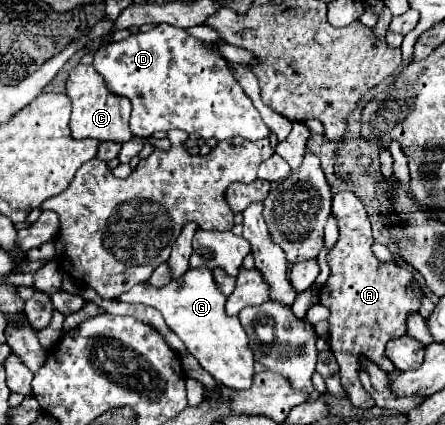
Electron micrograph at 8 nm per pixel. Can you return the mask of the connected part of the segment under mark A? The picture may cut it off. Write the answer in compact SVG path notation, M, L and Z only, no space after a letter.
M353 193L333 195L333 217L339 227L339 241L327 255L331 275L319 291L319 303L331 311L327 319L329 347L341 367L341 385L349 393L349 401L355 407L371 409L375 407L375 401L371 401L371 395L359 381L361 359L365 357L367 361L377 363L387 373L395 369L385 355L385 345L389 339L407 333L407 317L419 311L421 297L411 287L411 271L395 267L395 263L381 263L373 255L371 221L365 207Z

